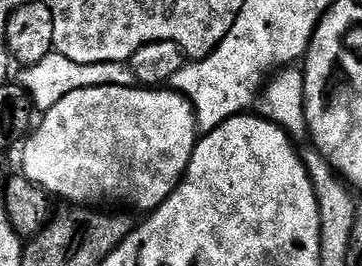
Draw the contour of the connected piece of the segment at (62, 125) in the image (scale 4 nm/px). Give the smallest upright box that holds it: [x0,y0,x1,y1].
[23,84,199,214]

